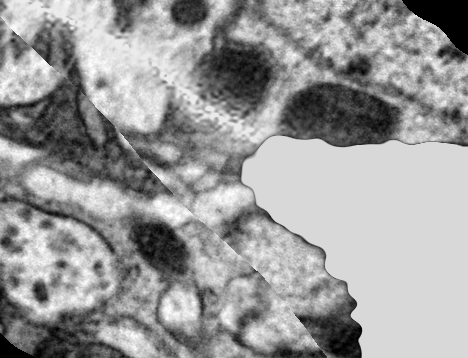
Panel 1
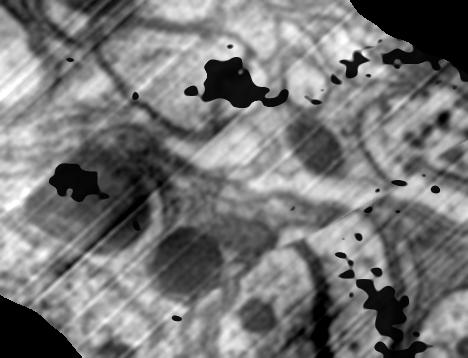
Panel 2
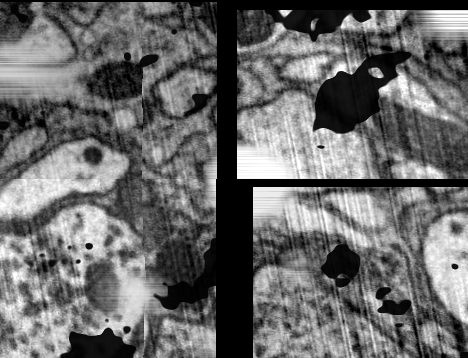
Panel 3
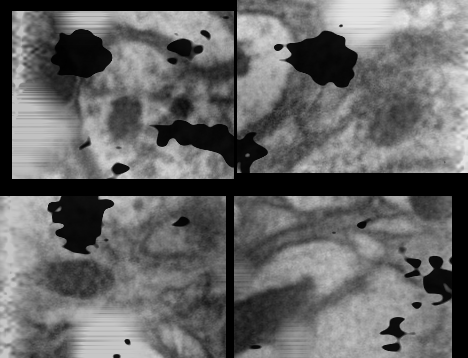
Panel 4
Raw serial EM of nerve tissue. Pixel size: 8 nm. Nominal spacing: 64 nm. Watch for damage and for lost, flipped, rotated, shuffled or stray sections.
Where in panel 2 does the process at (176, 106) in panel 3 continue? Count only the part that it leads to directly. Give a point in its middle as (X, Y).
(306, 85)

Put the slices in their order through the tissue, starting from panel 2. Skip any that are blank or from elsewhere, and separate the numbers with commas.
2, 1, 4, 3

